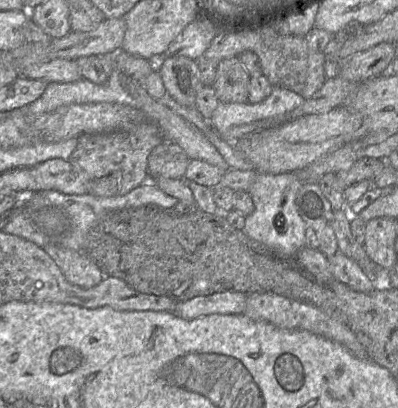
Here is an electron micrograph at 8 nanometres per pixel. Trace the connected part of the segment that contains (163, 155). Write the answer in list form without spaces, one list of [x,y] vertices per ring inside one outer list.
[[[164,140],[148,156],[150,179],[183,178],[189,157],[175,142]]]

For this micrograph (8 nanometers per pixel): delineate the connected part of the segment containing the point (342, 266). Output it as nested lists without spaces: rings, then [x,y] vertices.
[[[340,251],[327,258],[336,280],[359,292],[369,292],[376,288],[375,281],[363,272],[357,262]]]

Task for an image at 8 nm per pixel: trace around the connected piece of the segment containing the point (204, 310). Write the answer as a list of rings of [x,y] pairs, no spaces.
[[[222,291],[178,302],[174,313],[184,319],[196,319],[212,314],[243,314],[248,294]]]

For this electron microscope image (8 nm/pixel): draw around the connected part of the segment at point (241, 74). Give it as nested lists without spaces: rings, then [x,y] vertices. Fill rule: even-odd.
[[[239,57],[220,60],[213,89],[219,102],[248,102],[250,74],[241,63]]]

